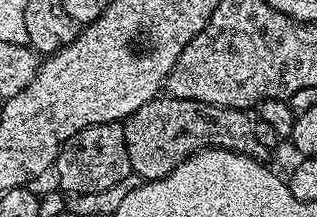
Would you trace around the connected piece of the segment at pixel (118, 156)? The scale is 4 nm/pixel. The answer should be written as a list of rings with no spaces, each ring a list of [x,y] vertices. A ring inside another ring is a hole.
[[[118,121],[97,123],[77,131],[61,147],[53,166],[53,174],[67,195],[99,193],[114,190],[115,185],[132,176],[129,151],[125,151],[123,126]]]

